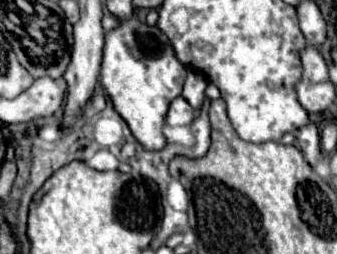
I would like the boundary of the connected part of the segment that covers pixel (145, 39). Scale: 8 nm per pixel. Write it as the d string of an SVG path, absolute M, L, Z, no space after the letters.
M131 18L123 20L119 28L105 32L105 48L103 48L103 66L101 66L101 84L105 92L109 94L115 110L119 116L127 122L131 128L133 136L145 150L161 150L165 148L167 140L163 136L163 126L165 126L165 114L169 108L169 102L177 98L183 90L183 82L187 76L187 68L175 58L175 52L167 40L167 36L157 28L157 26L147 26L145 22Z

